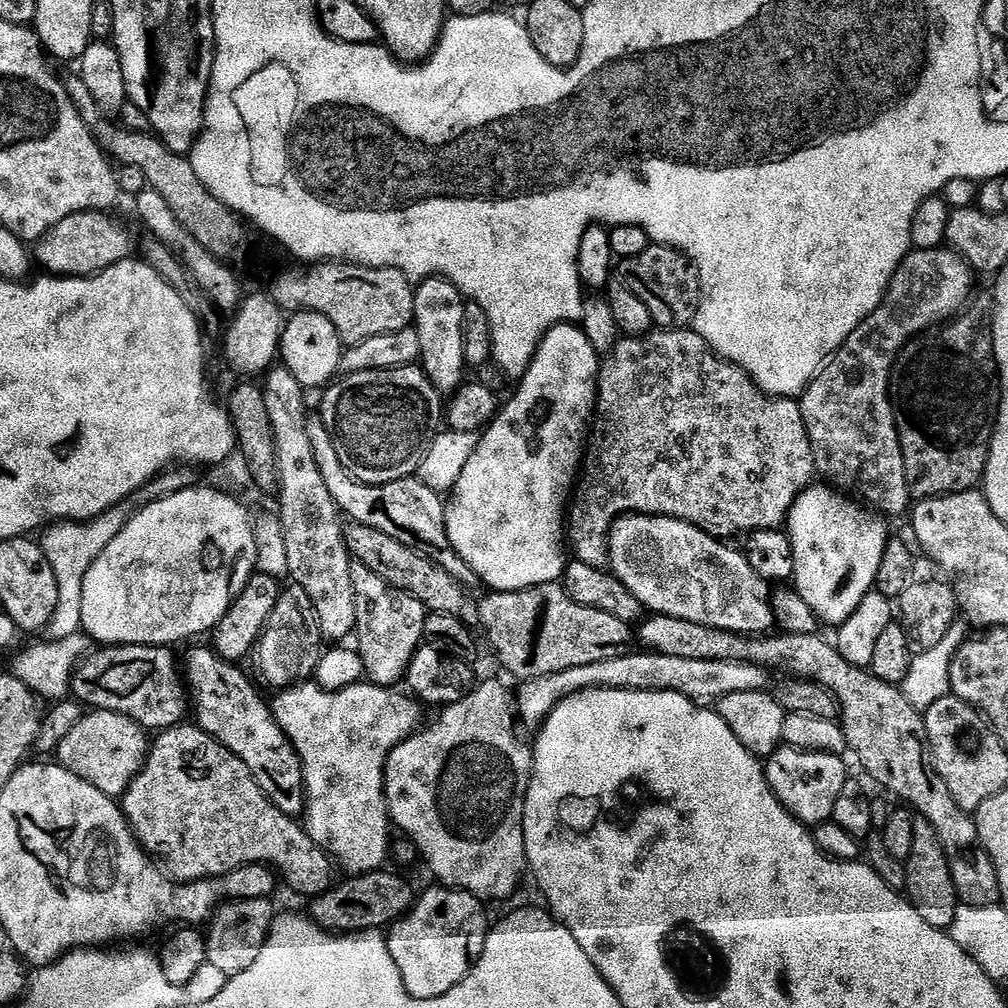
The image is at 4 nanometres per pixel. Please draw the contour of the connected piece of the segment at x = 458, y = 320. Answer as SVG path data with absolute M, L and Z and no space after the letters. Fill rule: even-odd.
M428 278L415 289L416 315L414 329L416 342L420 344L419 363L428 381L441 394L451 394L460 387L465 379L466 365L463 352L465 297L460 291L443 278ZM464 376L464 377L463 377Z

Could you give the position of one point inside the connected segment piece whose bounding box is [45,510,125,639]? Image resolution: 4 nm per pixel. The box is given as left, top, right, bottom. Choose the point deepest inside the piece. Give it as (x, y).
(70, 559)

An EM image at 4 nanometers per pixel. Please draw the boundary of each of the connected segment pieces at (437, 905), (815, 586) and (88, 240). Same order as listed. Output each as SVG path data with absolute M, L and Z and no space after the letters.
M435 887L419 897L412 910L391 925L386 936L403 985L414 998L436 998L448 993L481 956L490 931L483 901L460 889Z
M816 487L805 488L788 511L786 535L789 543L792 544L794 562L792 580L795 591L813 611L821 625L839 626L847 622L850 614L854 614L854 610L858 610L858 602L862 602L862 598L866 598L866 594L873 591L878 565L882 562L882 554L888 545L890 533L887 526L883 524L885 521L863 503L849 498L835 487Z
M75 212L62 218L34 248L35 263L45 268L52 278L83 278L104 272L110 266L129 259L132 244L128 236L111 220L111 215L99 212Z

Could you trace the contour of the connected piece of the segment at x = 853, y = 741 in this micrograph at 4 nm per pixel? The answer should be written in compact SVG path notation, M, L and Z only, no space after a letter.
M659 614L649 615L638 628L639 643L661 656L753 664L769 673L789 672L789 677L812 681L830 692L838 705L838 723L844 730L851 755L860 759L861 766L886 791L913 804L908 806L915 809L923 820L930 822L930 826L934 826L954 878L957 901L970 908L997 907L1000 904L998 874L992 859L980 845L975 819L963 812L958 802L954 802L954 794L950 794L946 782L942 782L934 766L923 715L910 706L897 685L882 682L868 668L859 668L846 662L835 646L819 638L816 634L764 634L757 638L752 634L698 626L698 622L686 622L686 618Z

